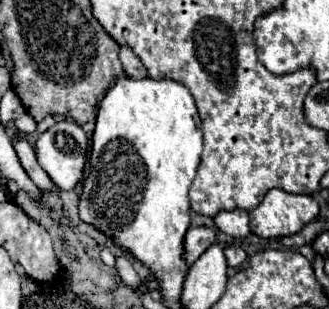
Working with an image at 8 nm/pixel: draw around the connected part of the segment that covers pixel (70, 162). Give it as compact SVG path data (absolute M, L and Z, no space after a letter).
M62 120L54 128L40 134L36 142L36 156L40 166L48 172L48 176L60 190L74 190L84 178L84 164L88 156L88 136L80 128L80 124L72 120Z

